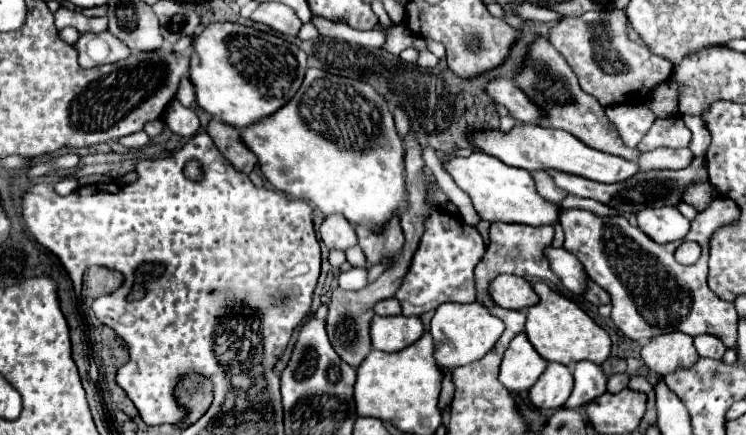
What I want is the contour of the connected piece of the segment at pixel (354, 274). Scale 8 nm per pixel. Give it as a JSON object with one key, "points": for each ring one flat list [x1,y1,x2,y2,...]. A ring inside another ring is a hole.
{"points":[[354,267,350,271,340,273,338,283,342,289,362,289,368,283,368,267]]}

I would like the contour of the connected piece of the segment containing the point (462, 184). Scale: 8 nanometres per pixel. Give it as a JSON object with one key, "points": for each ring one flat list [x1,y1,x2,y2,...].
{"points":[[474,151,470,157,452,157,442,163,442,167,450,173,456,185,472,199,474,209,480,213,484,221,504,221,504,223,524,223,524,225,556,225,560,211,558,205,548,203,538,197,534,189,534,181,526,169,510,167,498,161,492,155,482,151]]}

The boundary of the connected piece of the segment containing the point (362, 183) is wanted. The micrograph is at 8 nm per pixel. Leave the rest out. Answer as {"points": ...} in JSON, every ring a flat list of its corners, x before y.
{"points":[[308,69,298,93,276,113,240,129,242,143,258,157,262,175,286,195,312,201,324,215,340,213,352,225,380,229,388,217,398,213,404,197,404,143,396,133,392,113,364,81,346,81,320,69]]}

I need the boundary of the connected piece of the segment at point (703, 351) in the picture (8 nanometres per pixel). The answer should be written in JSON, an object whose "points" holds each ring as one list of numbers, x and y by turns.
{"points":[[708,333,694,337,694,347,700,357,710,357,710,359,722,359,722,355,726,351,724,343,718,337,708,335]]}

